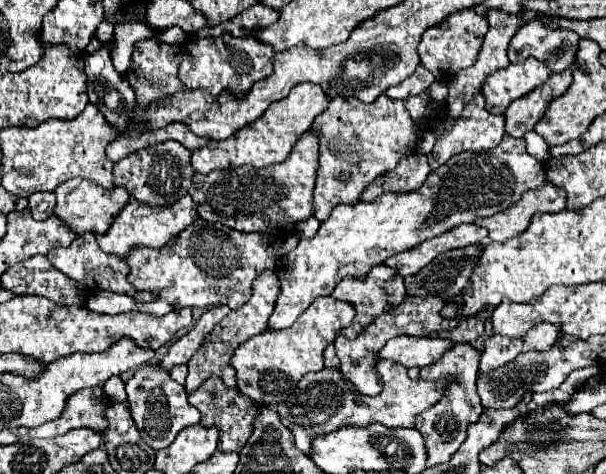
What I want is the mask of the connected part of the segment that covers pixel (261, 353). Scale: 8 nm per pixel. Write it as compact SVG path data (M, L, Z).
M332 295L318 297L288 329L266 329L264 333L248 339L232 357L232 367L238 371L240 393L266 405L278 405L284 401L284 397L292 393L306 373L316 373L322 369L322 351L334 343L342 327L352 323L354 313L356 311L346 301L338 301Z

